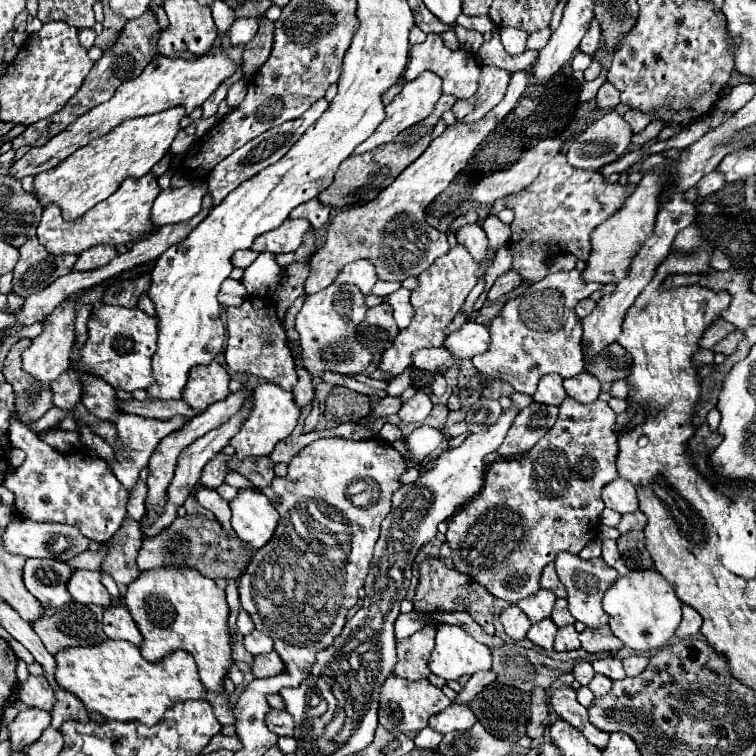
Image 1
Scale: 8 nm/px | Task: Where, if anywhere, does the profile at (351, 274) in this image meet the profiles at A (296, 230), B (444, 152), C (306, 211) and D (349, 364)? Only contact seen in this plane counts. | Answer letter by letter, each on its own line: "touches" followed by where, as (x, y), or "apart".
A: apart
B: touches (356, 260)
C: apart
D: touches (354, 283)

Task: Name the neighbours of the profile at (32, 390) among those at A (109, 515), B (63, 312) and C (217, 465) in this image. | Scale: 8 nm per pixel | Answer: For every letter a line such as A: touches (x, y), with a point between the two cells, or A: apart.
A: touches (22, 422)
B: touches (29, 373)
C: apart

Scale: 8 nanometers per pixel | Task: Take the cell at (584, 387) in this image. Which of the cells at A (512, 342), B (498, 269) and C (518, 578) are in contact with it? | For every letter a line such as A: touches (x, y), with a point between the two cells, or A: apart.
A: touches (573, 376)
B: apart
C: touches (574, 398)

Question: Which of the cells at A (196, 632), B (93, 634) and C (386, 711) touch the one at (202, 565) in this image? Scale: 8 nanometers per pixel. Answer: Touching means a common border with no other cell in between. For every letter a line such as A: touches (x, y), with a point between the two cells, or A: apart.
A: touches (180, 567)
B: apart
C: apart

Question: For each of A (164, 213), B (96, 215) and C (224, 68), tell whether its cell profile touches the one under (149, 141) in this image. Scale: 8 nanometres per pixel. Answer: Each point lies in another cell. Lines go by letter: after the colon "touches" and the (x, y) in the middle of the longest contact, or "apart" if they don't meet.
A: apart
B: touches (94, 204)
C: touches (111, 130)

